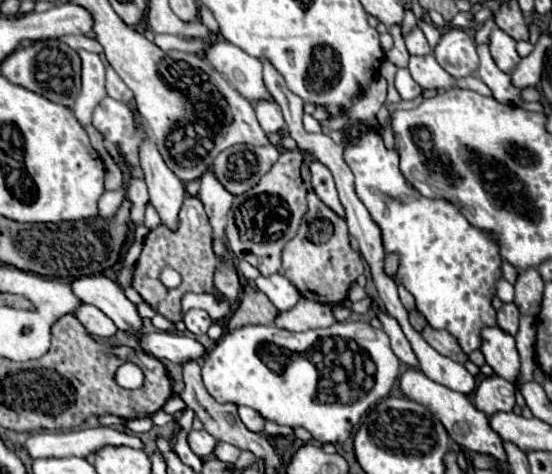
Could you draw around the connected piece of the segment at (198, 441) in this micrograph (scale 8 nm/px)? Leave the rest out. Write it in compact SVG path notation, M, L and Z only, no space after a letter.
M191 430L189 432L189 446L199 458L211 456L215 450L215 444L217 444L217 440L205 430Z

